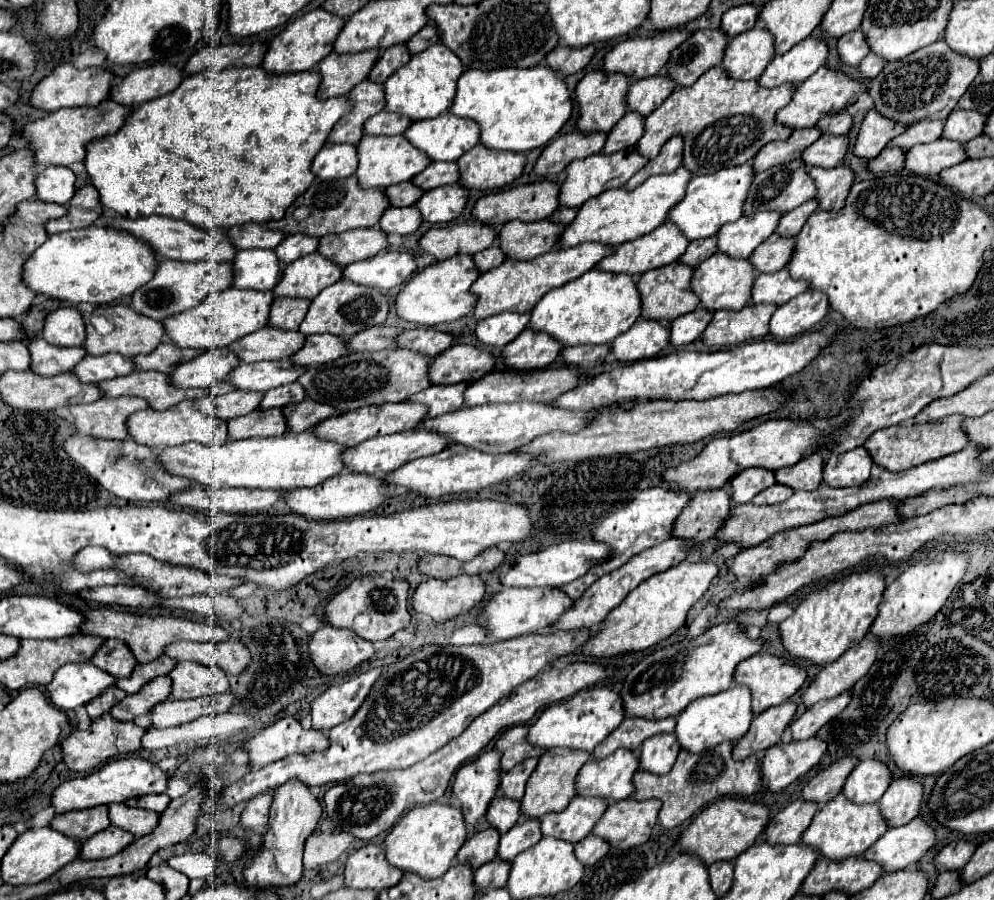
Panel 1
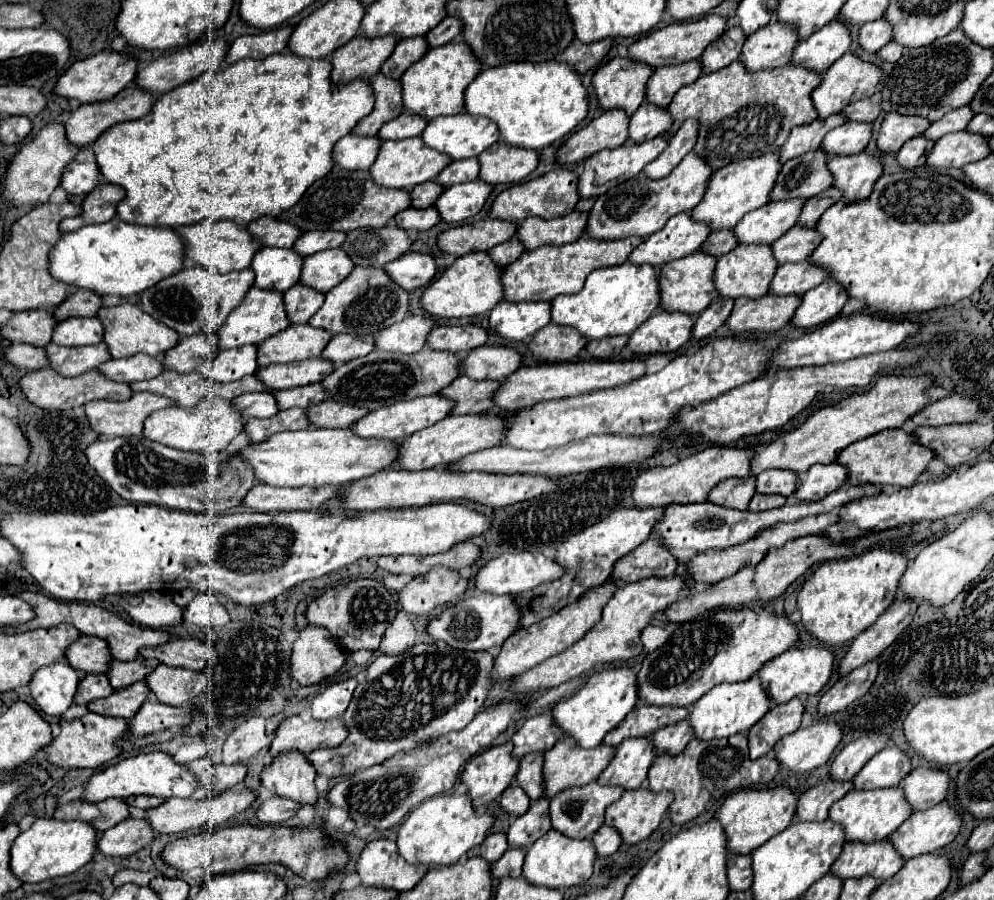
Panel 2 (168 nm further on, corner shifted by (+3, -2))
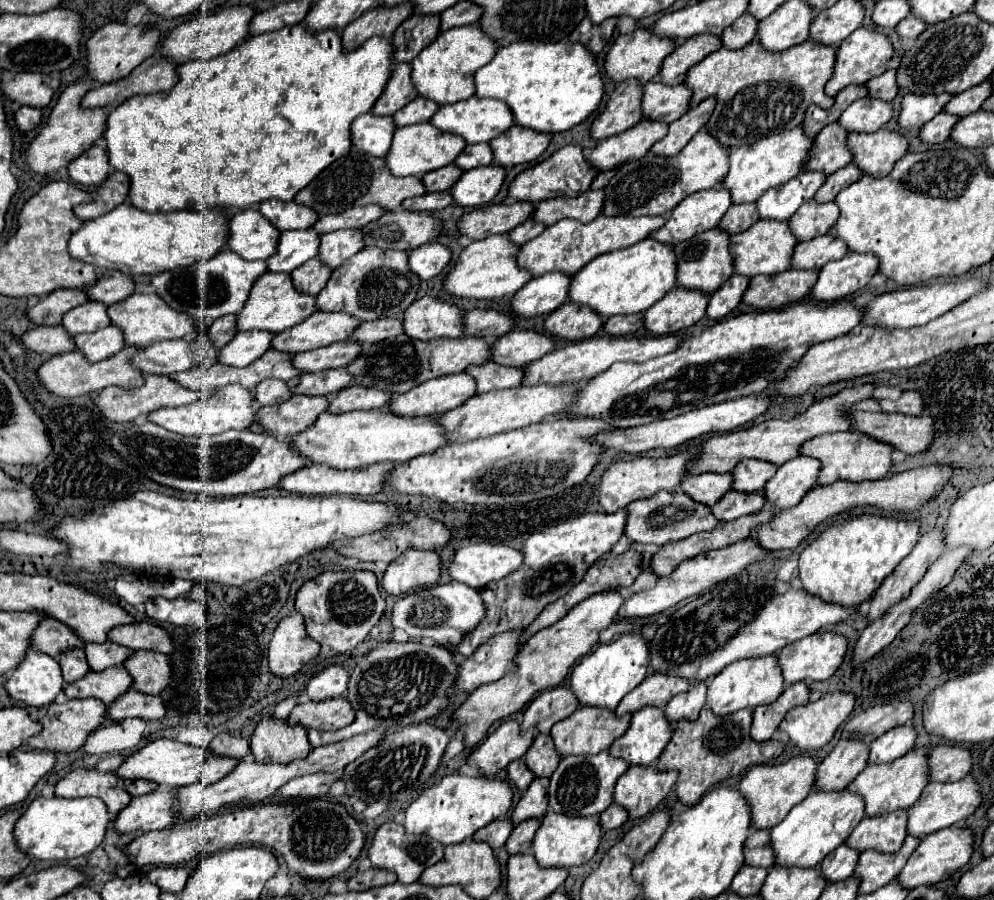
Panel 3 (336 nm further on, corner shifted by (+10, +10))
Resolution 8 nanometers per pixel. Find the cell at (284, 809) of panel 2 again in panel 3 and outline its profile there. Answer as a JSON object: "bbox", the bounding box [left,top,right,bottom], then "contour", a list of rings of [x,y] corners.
{"bbox":[278,772,342,800],"contour":[[[318,772],[318,774],[308,774],[308,776],[300,776],[300,778],[294,778],[290,780],[288,784],[284,784],[278,794],[282,794],[284,798],[302,798],[302,800],[308,800],[308,798],[322,798],[328,794],[330,786],[340,780],[342,774],[340,772],[334,772],[334,774],[328,774],[328,772]]]}

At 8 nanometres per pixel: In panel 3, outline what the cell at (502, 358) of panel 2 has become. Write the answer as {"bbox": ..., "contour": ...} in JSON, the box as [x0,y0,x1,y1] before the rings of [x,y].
{"bbox":[492,330,556,366],"contour":[[[512,330],[492,344],[492,360],[504,366],[526,366],[556,348],[556,338],[546,332]]]}

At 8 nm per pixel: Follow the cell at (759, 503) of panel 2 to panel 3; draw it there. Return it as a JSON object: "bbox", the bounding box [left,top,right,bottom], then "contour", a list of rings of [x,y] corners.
{"bbox":[712,492,764,522],"contour":[[[726,492],[720,502],[712,506],[712,514],[720,522],[730,522],[740,516],[756,514],[764,508],[764,496],[762,494],[740,494],[740,492]]]}

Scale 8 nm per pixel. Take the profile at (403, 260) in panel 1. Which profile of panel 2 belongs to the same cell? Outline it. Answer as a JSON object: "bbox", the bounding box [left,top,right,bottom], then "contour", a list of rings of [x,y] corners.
{"bbox":[385,252,437,290],"contour":[[[405,252],[403,256],[399,256],[397,260],[389,262],[385,266],[387,276],[391,276],[391,280],[395,280],[395,284],[399,284],[405,290],[413,290],[413,288],[421,288],[425,284],[431,282],[431,278],[437,272],[435,260],[429,254],[419,254],[419,252]]]}

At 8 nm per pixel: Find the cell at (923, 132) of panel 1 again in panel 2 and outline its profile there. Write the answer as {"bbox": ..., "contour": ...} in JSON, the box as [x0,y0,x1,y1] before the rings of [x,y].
{"bbox":[921,106,973,140],"contour":[[[967,106],[957,108],[957,110],[949,112],[949,114],[945,114],[941,120],[933,122],[921,136],[927,138],[927,140],[939,140],[939,138],[945,136],[945,134],[963,130],[971,118],[973,118],[973,112],[971,112]]]}

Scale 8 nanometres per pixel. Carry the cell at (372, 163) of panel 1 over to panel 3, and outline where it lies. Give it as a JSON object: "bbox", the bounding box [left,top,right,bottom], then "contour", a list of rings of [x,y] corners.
{"bbox":[386,122,466,176],"contour":[[[422,122],[412,126],[402,126],[394,132],[392,148],[386,156],[386,164],[394,176],[424,176],[440,166],[448,166],[454,158],[466,148],[460,136],[452,136],[450,132],[440,132],[434,124]]]}

